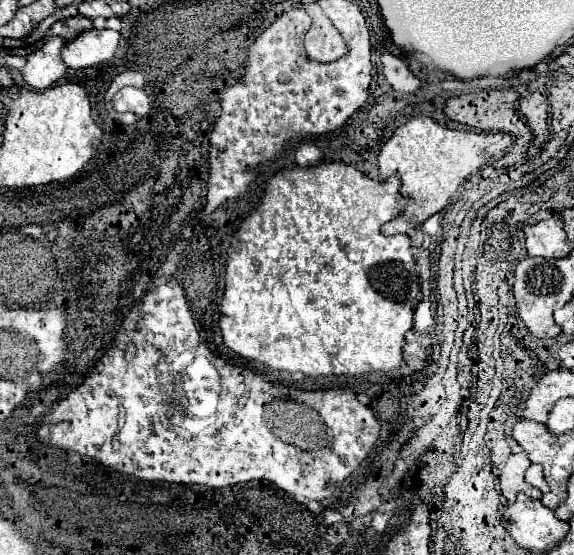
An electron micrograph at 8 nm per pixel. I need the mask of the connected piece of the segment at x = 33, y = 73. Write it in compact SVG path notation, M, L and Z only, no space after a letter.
M52 37L50 41L44 43L42 49L26 57L28 63L22 69L22 75L32 89L38 91L48 89L60 77L64 77L68 67L62 61L62 49L64 49L64 41L60 37Z

